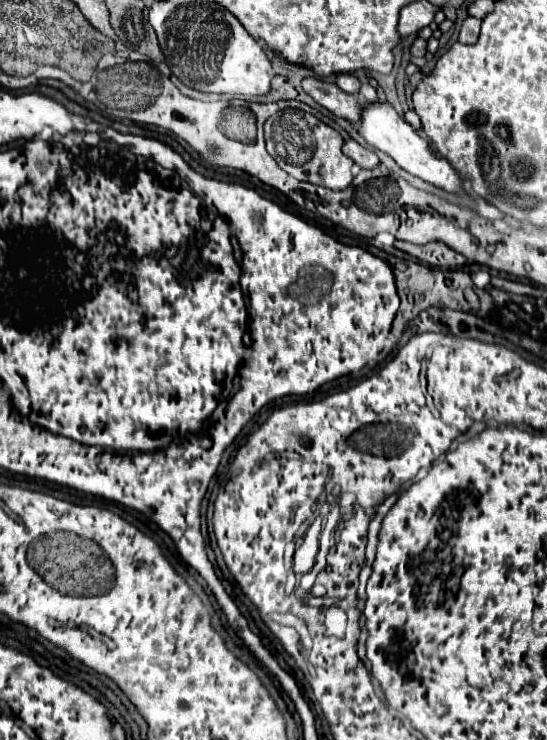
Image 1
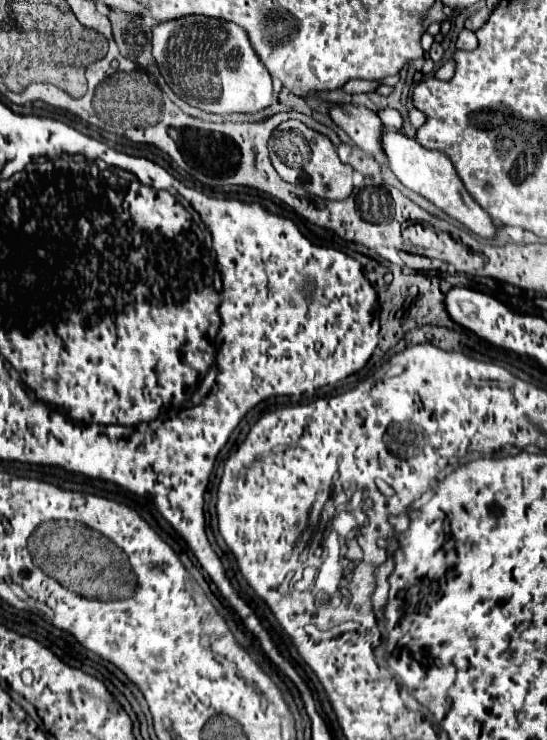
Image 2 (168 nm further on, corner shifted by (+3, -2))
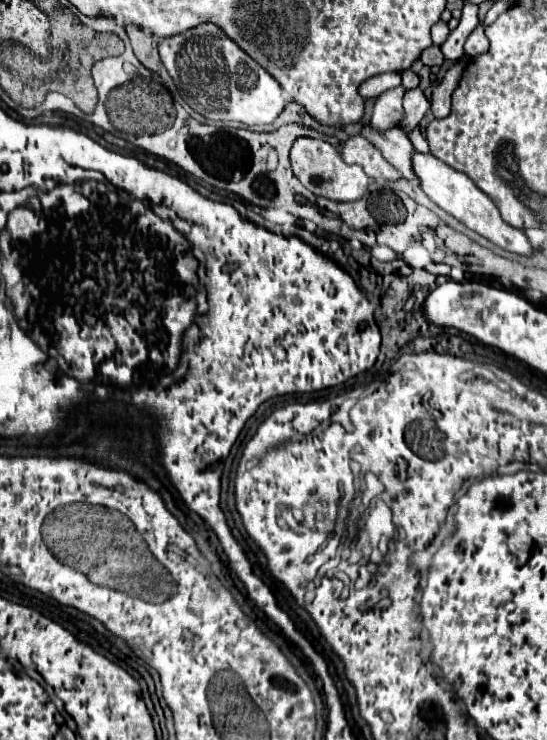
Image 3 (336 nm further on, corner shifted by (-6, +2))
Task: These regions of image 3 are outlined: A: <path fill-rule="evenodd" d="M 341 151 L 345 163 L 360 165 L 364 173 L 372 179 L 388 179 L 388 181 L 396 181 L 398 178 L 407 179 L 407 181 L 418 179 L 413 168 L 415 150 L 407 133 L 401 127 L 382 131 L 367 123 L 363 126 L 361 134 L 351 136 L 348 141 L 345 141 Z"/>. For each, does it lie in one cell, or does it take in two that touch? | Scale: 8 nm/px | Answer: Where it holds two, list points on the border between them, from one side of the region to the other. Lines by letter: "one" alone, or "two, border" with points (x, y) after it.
A: two, border (361, 134), (381, 152), (399, 172), (401, 177)

